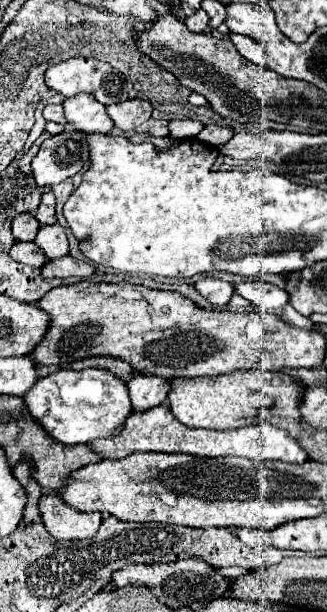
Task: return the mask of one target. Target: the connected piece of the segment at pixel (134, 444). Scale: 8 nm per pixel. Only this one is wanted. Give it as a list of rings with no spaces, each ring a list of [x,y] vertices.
[[[158,406],[154,410],[146,412],[132,412],[124,424],[122,430],[100,440],[92,440],[88,444],[98,456],[104,458],[122,458],[130,452],[182,452],[182,454],[192,454],[192,456],[208,456],[208,458],[218,458],[218,456],[240,456],[248,460],[278,460],[278,462],[294,462],[302,464],[306,462],[308,454],[306,450],[292,440],[282,428],[274,424],[256,424],[256,426],[246,426],[240,430],[194,430],[184,424],[180,424],[168,406]]]

